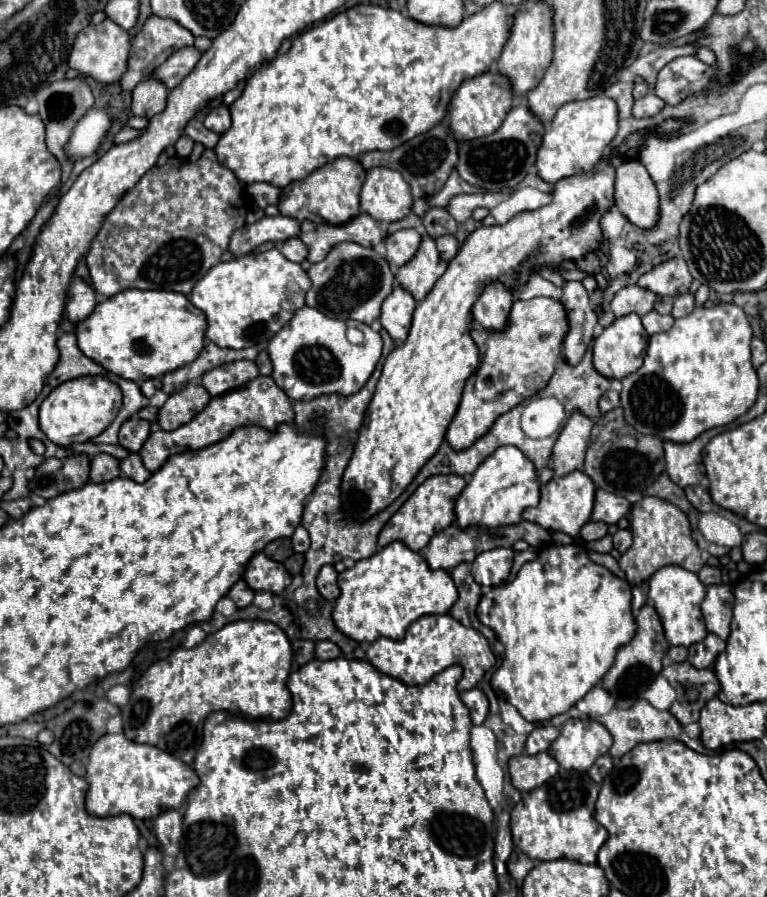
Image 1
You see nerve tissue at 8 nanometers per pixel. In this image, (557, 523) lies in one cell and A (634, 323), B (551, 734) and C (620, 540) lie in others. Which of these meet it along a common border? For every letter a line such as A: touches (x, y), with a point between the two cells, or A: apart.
A: apart
B: apart
C: apart

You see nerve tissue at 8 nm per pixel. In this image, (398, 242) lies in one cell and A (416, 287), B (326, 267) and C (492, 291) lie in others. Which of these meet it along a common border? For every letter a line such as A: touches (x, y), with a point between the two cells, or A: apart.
A: touches (414, 253)
B: touches (389, 264)
C: apart

